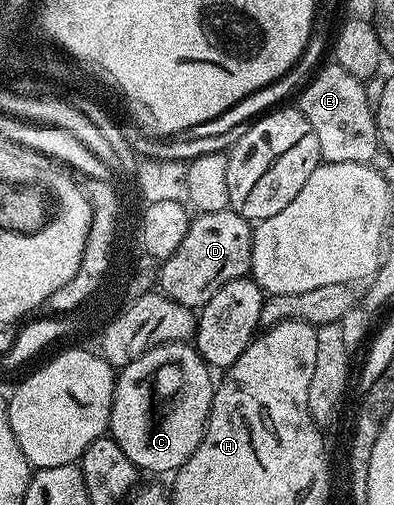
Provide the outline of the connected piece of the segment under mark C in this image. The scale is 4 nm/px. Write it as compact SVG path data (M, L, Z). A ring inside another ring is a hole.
M189 342L165 343L148 349L148 353L136 357L136 361L132 361L117 372L108 428L109 438L114 439L116 445L124 449L128 461L132 461L143 472L177 471L184 465L184 461L188 461L188 457L192 457L192 453L196 453L196 445L200 445L204 437L216 386L215 380L210 380L210 375L211 368L202 360L197 346Z

